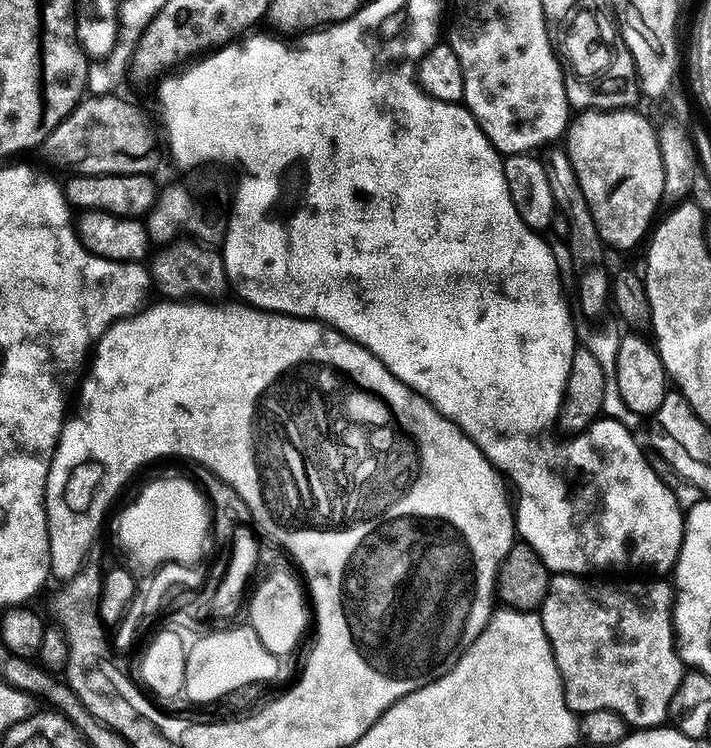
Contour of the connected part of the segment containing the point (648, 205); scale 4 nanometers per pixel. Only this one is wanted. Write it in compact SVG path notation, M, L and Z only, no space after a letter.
M584 110L576 115L571 117L566 133L566 151L570 166L574 166L578 186L582 186L586 206L590 206L594 226L598 226L598 234L609 249L632 248L649 235L657 219L660 200L665 199L662 150L657 129L652 129L651 122L639 116L636 110Z

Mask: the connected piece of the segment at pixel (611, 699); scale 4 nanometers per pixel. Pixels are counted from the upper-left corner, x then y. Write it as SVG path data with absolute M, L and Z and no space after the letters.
M556 574L551 577L551 580L548 584L548 589L545 592L545 598L538 607L538 615L542 626L546 630L546 638L550 642L552 647L552 653L554 654L554 662L558 666L558 674L560 675L560 681L564 684L564 697L568 703L569 708L577 714L583 714L585 712L593 712L594 710L606 710L607 712L612 712L616 716L620 716L624 719L625 725L631 726L633 729L639 730L642 728L659 728L661 725L668 720L668 711L670 710L670 704L674 698L674 692L678 690L678 686L684 678L684 673L686 671L686 665L684 659L680 657L680 649L676 647L676 630L672 626L672 605L674 603L674 588L671 583L668 584L664 581L664 578L656 578L660 580L628 580L625 584L595 584L595 579L585 578L584 576L570 576L567 574Z

